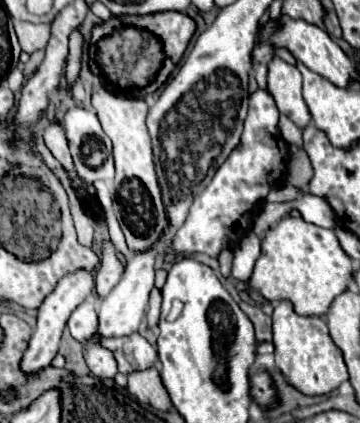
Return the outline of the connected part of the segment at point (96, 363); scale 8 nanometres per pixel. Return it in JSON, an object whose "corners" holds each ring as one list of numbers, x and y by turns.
{"corners":[[85,346,83,356,85,356,89,370,97,378,113,378,117,374,117,364,109,350,105,350,101,346]]}

